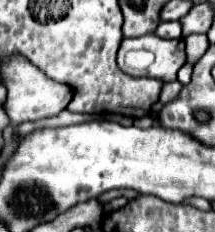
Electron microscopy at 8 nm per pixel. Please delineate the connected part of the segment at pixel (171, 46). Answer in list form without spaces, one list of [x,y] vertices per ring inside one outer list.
[[[155,34],[125,38],[117,64],[129,76],[151,76],[163,82],[177,80],[177,70],[185,64],[185,40],[163,40]]]

